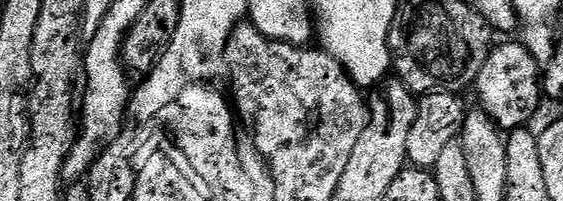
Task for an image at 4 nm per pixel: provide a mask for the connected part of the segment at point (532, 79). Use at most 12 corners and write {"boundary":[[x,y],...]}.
{"boundary":[[522,42],[496,44],[473,91],[510,133],[541,100],[541,65]]}

